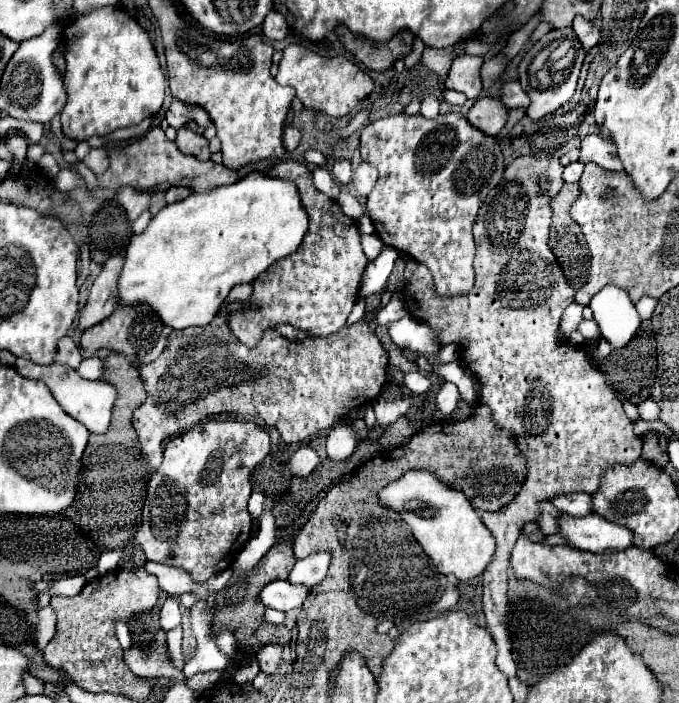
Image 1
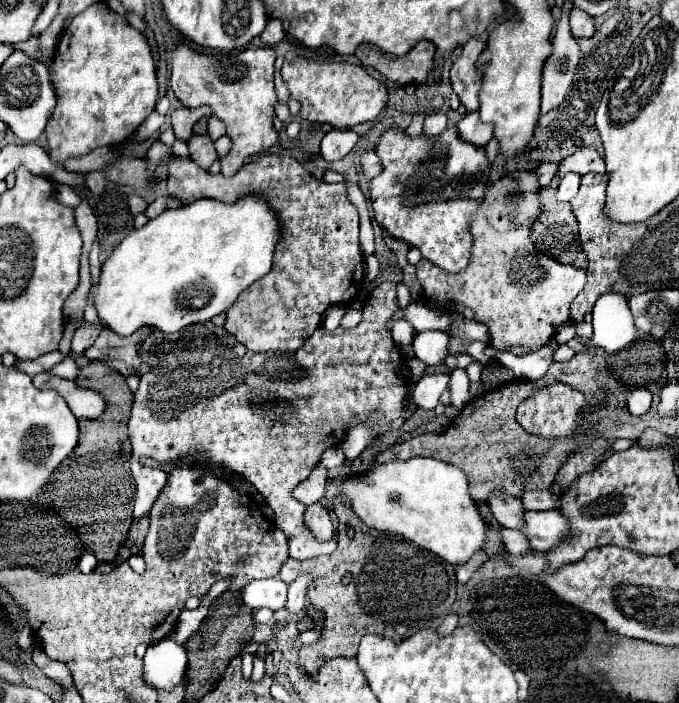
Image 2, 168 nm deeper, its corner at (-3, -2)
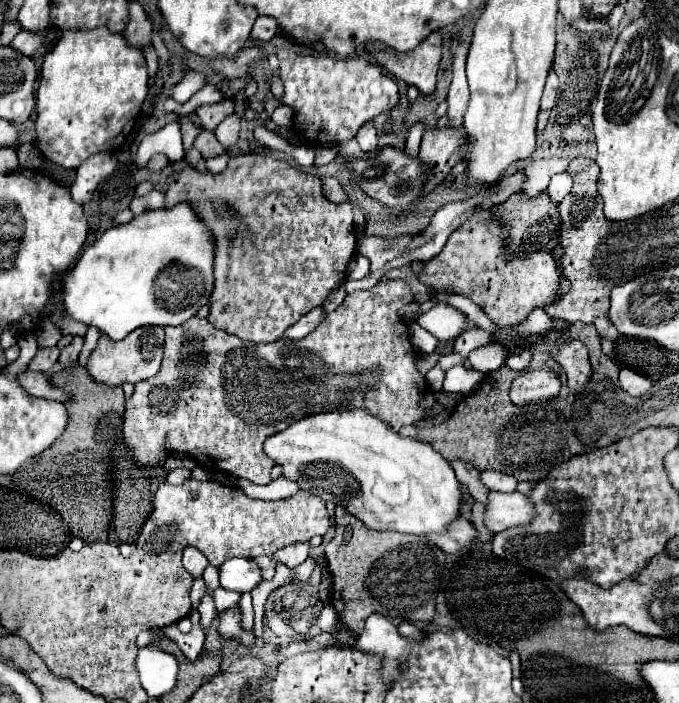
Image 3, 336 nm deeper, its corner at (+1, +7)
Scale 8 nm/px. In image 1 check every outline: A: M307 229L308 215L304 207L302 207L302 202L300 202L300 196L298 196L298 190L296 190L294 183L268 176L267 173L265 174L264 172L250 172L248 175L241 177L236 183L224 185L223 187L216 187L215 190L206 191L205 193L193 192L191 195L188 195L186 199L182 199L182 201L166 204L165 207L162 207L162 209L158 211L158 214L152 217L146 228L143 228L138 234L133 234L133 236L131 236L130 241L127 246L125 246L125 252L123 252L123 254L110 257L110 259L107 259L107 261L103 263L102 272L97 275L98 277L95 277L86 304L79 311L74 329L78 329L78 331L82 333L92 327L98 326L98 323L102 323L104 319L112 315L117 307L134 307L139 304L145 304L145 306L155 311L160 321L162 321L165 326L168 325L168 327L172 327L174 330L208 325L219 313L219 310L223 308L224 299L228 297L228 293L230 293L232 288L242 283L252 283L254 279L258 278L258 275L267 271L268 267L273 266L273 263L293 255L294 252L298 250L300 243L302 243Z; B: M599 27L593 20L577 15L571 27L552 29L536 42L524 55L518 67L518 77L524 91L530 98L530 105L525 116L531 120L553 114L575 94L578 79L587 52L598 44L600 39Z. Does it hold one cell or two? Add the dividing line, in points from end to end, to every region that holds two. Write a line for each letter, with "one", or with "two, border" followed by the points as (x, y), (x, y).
A: two, border (123, 254), (121, 269), (118, 272), (112, 291), (119, 305)
B: two, border (572, 26), (571, 28), (575, 36), (586, 52)

